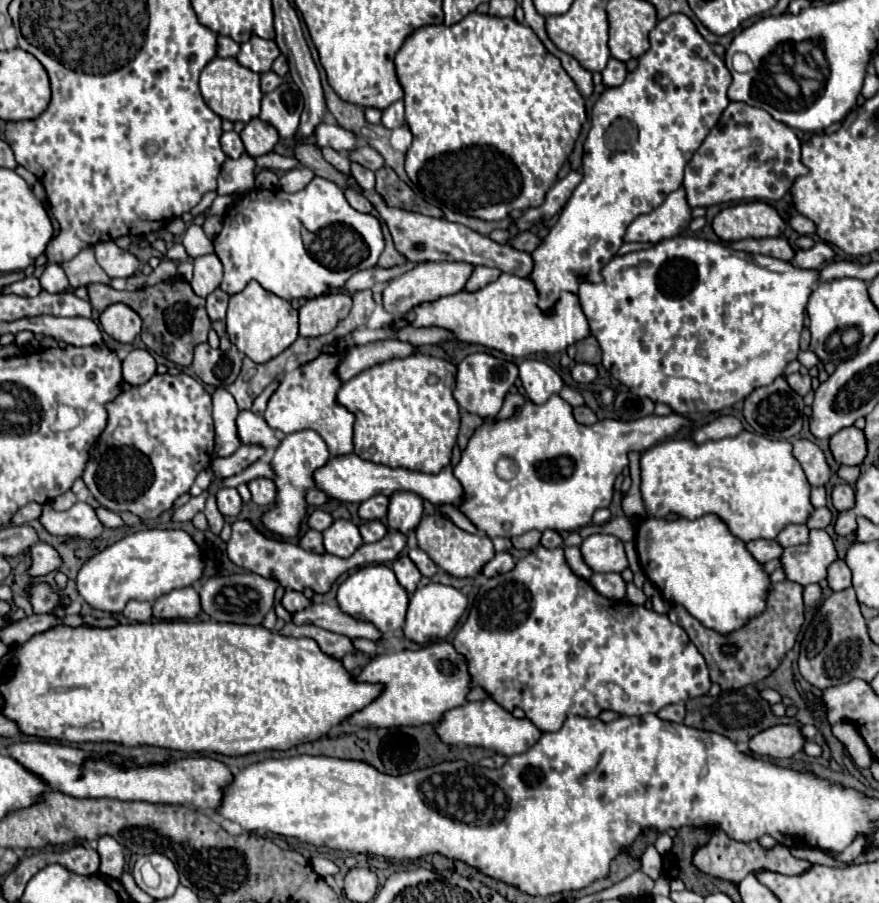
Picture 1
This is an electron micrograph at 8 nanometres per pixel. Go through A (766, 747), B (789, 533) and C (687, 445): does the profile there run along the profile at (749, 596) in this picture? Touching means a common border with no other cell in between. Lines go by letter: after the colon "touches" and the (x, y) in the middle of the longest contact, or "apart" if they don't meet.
A: apart
B: apart
C: touches (721, 519)

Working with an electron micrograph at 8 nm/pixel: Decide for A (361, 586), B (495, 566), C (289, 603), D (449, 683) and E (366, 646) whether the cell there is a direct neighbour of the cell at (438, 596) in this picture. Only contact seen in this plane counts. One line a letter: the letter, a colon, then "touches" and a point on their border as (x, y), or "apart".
A: touches (405, 614)
B: apart
C: apart
D: touches (431, 642)
E: apart

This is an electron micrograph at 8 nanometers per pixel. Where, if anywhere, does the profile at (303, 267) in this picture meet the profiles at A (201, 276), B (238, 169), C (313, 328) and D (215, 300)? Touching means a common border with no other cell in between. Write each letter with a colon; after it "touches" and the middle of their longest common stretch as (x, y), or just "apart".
A: touches (222, 267)
B: touches (245, 192)
C: touches (314, 297)
D: touches (223, 291)

